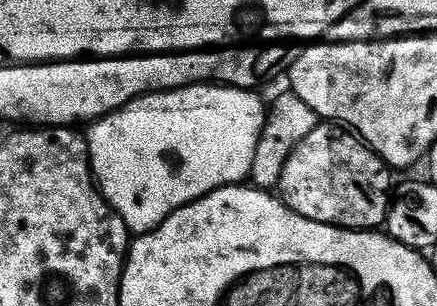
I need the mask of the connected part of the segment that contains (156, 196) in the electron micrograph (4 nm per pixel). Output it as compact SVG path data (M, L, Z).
M193 84L191 86L175 86L173 90L157 90L142 94L138 98L131 98L124 106L119 106L110 114L103 118L95 119L88 130L86 137L86 149L88 161L92 168L98 189L109 206L117 210L122 216L122 220L127 224L129 231L133 235L144 234L148 230L156 229L157 224L179 206L185 206L188 202L193 202L196 198L201 198L203 194L218 189L220 186L230 186L240 184L250 175L252 161L255 158L255 148L258 144L259 134L262 132L266 113L266 102L256 95L257 91L252 88L241 88L227 84Z

